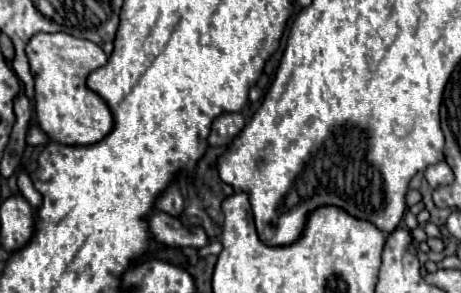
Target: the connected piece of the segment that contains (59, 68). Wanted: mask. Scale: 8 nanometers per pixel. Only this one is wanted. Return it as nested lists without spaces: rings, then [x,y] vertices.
[[[62,32],[36,34],[30,38],[26,54],[36,84],[34,110],[40,128],[50,140],[66,146],[90,146],[112,132],[114,116],[108,104],[86,86],[88,74],[108,62],[106,52],[98,44]]]

